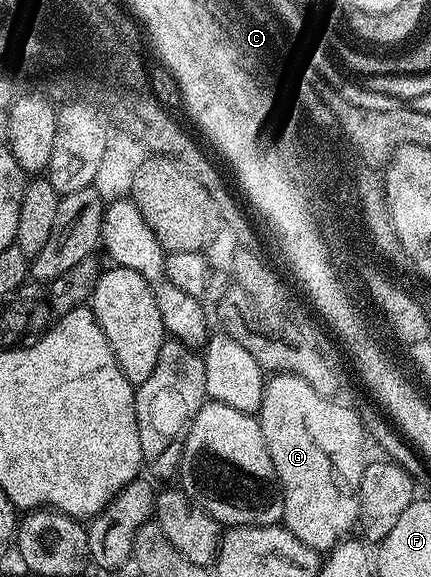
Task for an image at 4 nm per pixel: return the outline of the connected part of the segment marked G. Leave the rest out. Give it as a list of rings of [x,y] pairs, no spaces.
[[[273,373],[264,383],[264,395],[258,411],[258,421],[274,472],[280,479],[280,491],[284,497],[283,525],[288,527],[302,544],[327,552],[345,537],[348,529],[357,525],[360,516],[360,481],[366,459],[360,453],[358,439],[360,427],[348,409],[341,409],[325,398],[311,381],[297,374]]]

